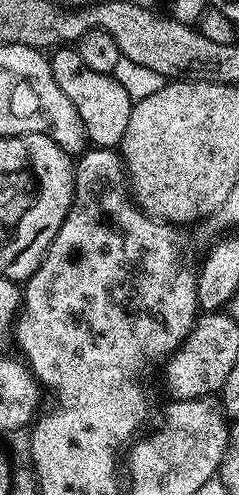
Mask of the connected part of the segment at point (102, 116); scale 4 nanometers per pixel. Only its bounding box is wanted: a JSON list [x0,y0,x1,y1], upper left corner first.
[49,45,133,148]

